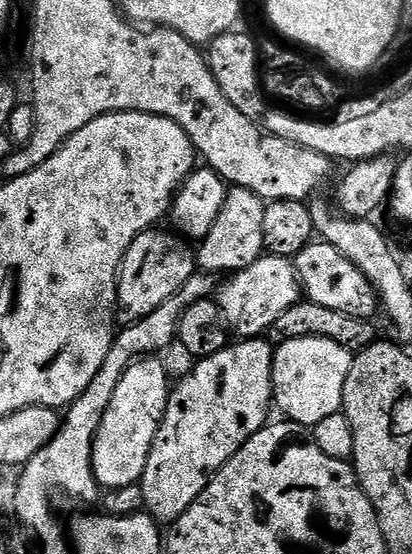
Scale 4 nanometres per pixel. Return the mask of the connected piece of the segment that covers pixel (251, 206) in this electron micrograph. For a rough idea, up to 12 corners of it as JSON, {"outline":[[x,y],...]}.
{"outline":[[231,187],[196,248],[203,273],[233,274],[264,254],[267,201]]}

